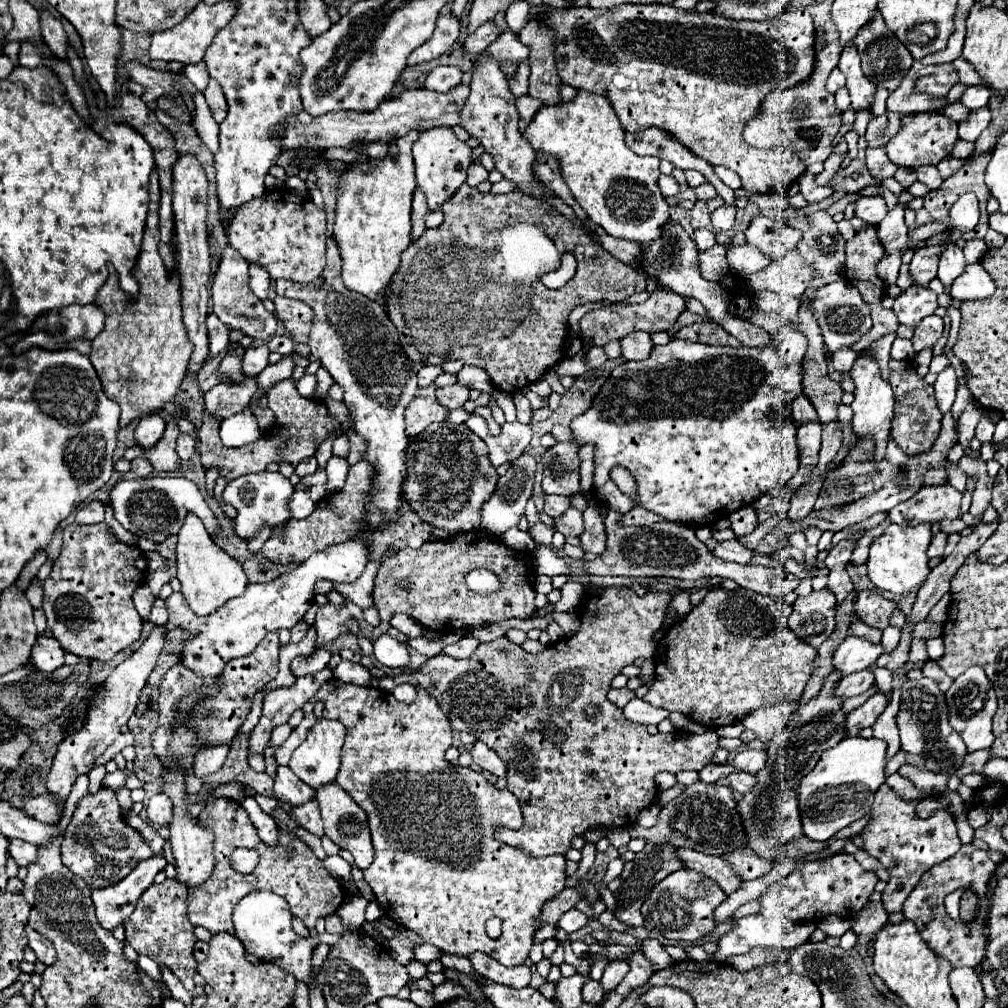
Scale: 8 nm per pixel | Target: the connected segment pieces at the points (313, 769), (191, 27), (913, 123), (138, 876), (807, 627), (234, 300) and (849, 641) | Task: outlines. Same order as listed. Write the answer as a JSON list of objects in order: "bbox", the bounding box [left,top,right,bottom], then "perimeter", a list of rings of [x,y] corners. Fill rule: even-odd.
[{"bbox":[290,719,344,789],"perimeter":[[[320,719],[308,733],[292,759],[290,769],[312,789],[334,783],[340,769],[340,751],[344,745],[344,727],[338,721]]]},{"bbox":[150,1,236,65],"perimeter":[[[200,1],[200,5],[196,5],[196,9],[190,13],[188,19],[182,21],[182,25],[176,25],[176,29],[170,29],[170,33],[152,35],[150,57],[162,59],[162,61],[178,61],[182,65],[200,63],[204,59],[204,51],[212,43],[216,31],[226,27],[232,21],[234,13],[236,13],[236,9],[232,9],[232,5],[226,5],[226,1],[216,3],[216,5],[204,5],[204,1]]]},{"bbox":[886,113,958,169],"perimeter":[[[910,113],[900,117],[902,125],[898,133],[886,143],[886,151],[892,163],[908,169],[922,165],[938,165],[942,159],[952,155],[952,147],[958,141],[958,123],[948,119],[944,113]]]},{"bbox":[92,855,168,931],"perimeter":[[[152,855],[148,861],[142,861],[124,881],[108,889],[92,889],[92,903],[98,923],[108,931],[114,931],[118,925],[122,925],[124,917],[132,915],[140,893],[154,883],[156,873],[164,871],[166,865],[168,861],[164,855]]]},{"bbox":[790,589,836,647],"perimeter":[[[830,589],[812,591],[806,597],[798,597],[790,615],[790,629],[812,647],[820,647],[836,623],[836,597]]]},{"bbox":[212,245,276,341],"perimeter":[[[230,245],[222,251],[220,267],[214,275],[212,283],[212,311],[220,317],[222,323],[226,323],[230,329],[240,329],[244,335],[256,339],[256,341],[268,341],[276,331],[276,319],[272,313],[264,309],[258,297],[248,289],[248,263],[240,261],[240,253],[236,253]]]},{"bbox":[832,635,884,675],"perimeter":[[[848,635],[834,651],[832,661],[834,661],[834,669],[838,669],[842,675],[848,675],[870,667],[872,663],[876,663],[876,659],[882,653],[884,653],[882,643],[872,643],[864,637]]]}]

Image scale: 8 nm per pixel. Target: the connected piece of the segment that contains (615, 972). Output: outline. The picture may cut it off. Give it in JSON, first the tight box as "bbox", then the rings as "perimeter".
{"bbox":[602,961,628,993],"perimeter":[[[612,961],[608,967],[606,967],[606,971],[604,971],[604,977],[602,977],[602,987],[604,987],[604,991],[608,993],[608,991],[612,991],[612,989],[616,989],[616,985],[626,977],[626,973],[628,973],[628,963],[626,961]]]}

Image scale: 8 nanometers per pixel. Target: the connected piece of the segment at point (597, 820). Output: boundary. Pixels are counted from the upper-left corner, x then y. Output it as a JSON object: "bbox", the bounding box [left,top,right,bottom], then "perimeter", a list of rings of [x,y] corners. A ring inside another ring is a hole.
{"bbox":[380,587,718,857],"perimeter":[[[604,587],[602,595],[600,597],[586,597],[580,605],[580,621],[582,621],[582,627],[576,635],[572,637],[564,637],[560,639],[558,643],[552,643],[548,645],[546,651],[538,653],[538,655],[532,655],[532,653],[526,653],[522,647],[510,643],[506,637],[500,637],[496,641],[490,641],[490,643],[482,643],[478,647],[478,651],[474,653],[474,657],[470,659],[454,659],[454,657],[448,657],[448,655],[436,655],[432,659],[428,659],[424,665],[420,665],[420,669],[416,671],[410,671],[410,673],[402,673],[402,675],[386,675],[380,679],[380,689],[384,691],[392,691],[396,685],[400,683],[410,683],[414,687],[422,687],[428,695],[432,695],[440,709],[446,713],[450,725],[454,731],[468,731],[472,733],[476,739],[484,741],[492,751],[498,753],[498,757],[508,763],[508,773],[506,773],[506,781],[508,781],[508,791],[518,799],[520,803],[520,809],[524,813],[524,827],[510,833],[508,839],[504,843],[510,843],[510,845],[516,845],[520,849],[524,849],[526,853],[534,855],[534,857],[544,857],[544,855],[566,855],[568,849],[572,849],[572,839],[578,837],[578,835],[584,835],[586,829],[590,827],[630,827],[636,823],[636,817],[642,809],[650,807],[652,805],[652,799],[656,801],[656,783],[654,783],[654,775],[660,773],[660,771],[672,771],[672,773],[678,773],[678,771],[684,771],[684,769],[692,769],[692,771],[700,771],[702,767],[714,763],[714,753],[718,749],[718,735],[716,731],[706,731],[702,735],[694,735],[694,733],[688,733],[684,729],[678,729],[678,731],[672,731],[672,733],[658,733],[658,735],[650,735],[646,731],[646,725],[642,723],[634,723],[634,721],[628,721],[622,713],[620,707],[616,707],[614,703],[608,701],[608,691],[610,691],[610,681],[614,679],[614,675],[618,675],[622,671],[622,667],[634,663],[634,659],[638,657],[654,657],[656,649],[654,649],[654,631],[658,631],[662,625],[664,625],[664,619],[668,615],[668,607],[670,607],[670,601],[672,601],[673,595],[669,592],[647,592],[642,597],[638,597],[636,593],[632,593],[630,589],[626,587]],[[588,703],[594,703],[600,707],[600,713],[598,717],[592,721],[592,719],[586,719],[584,717],[584,707]]]}

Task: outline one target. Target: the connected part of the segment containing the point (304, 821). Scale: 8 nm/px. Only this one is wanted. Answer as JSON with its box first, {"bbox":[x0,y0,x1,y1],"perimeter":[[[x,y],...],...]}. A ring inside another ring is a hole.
{"bbox":[292,801,324,837],"perimeter":[[[308,801],[308,805],[300,805],[300,809],[292,809],[292,813],[304,829],[314,833],[316,837],[324,837],[324,827],[322,827],[322,819],[320,819],[318,801]]]}

